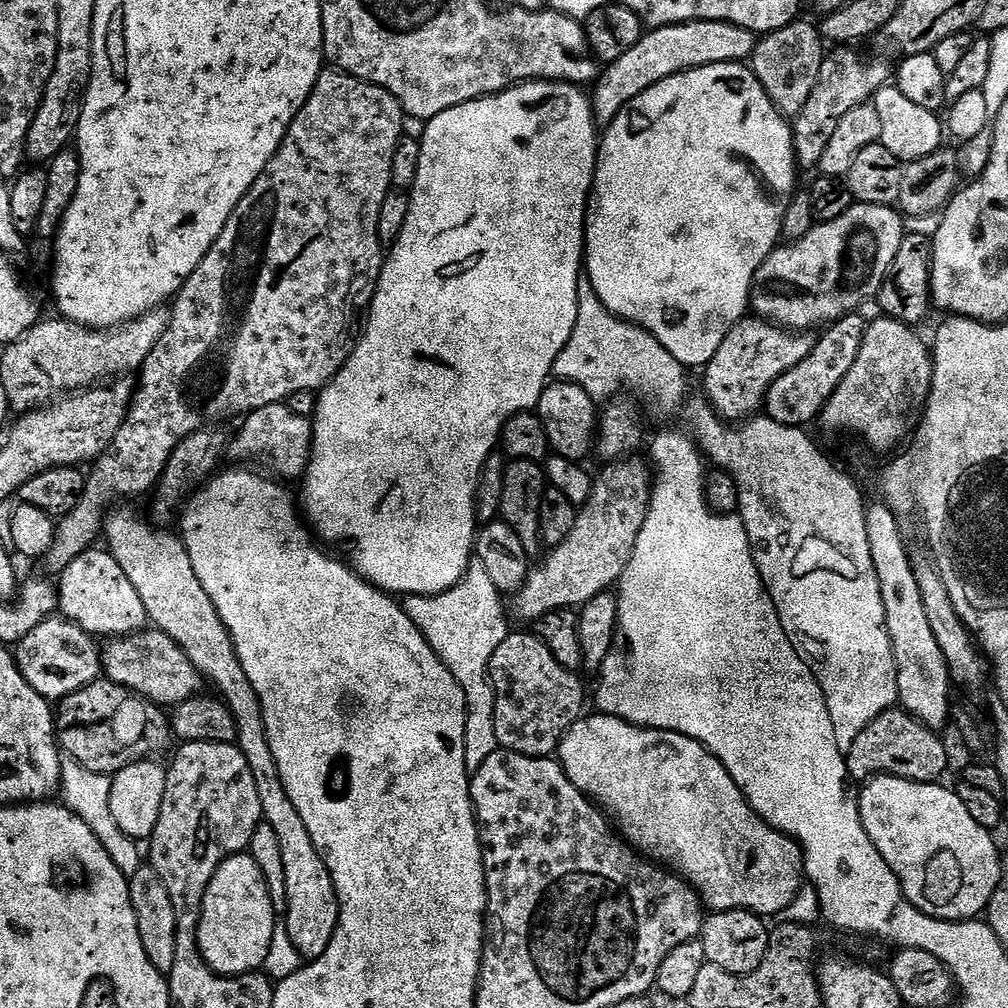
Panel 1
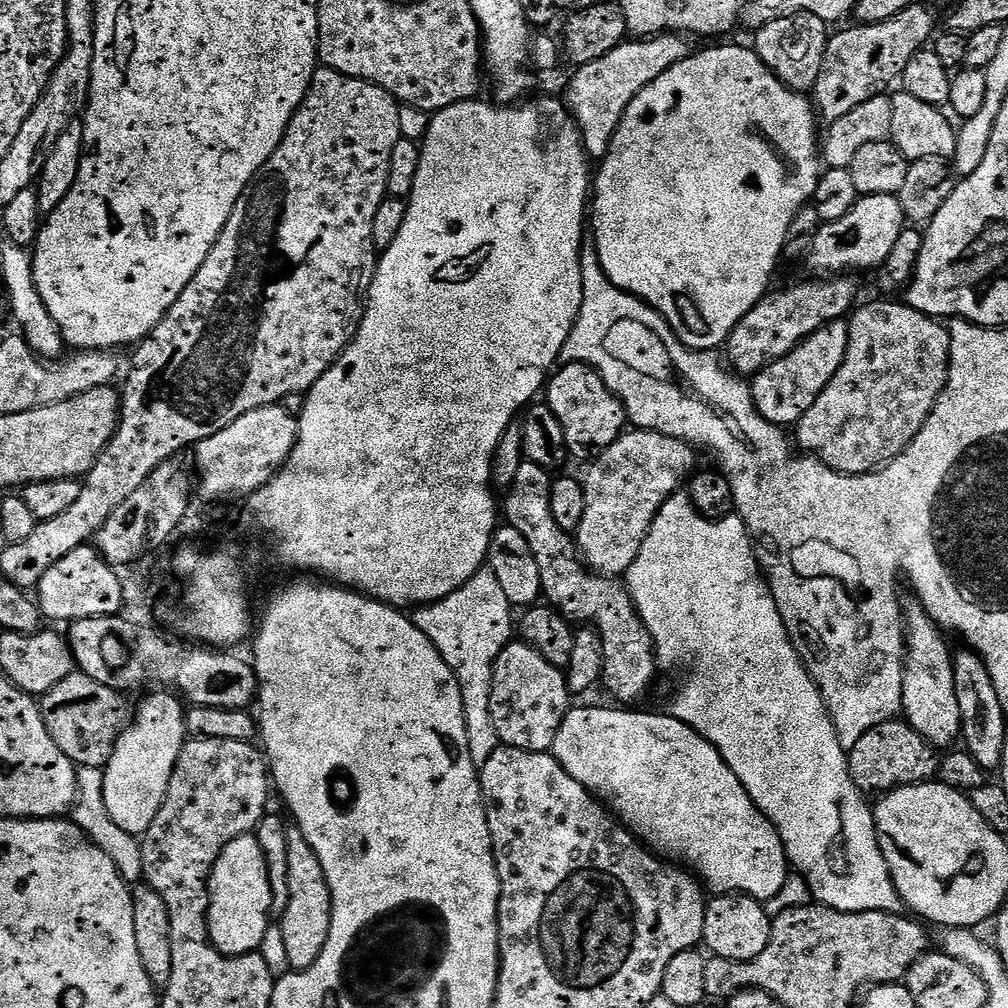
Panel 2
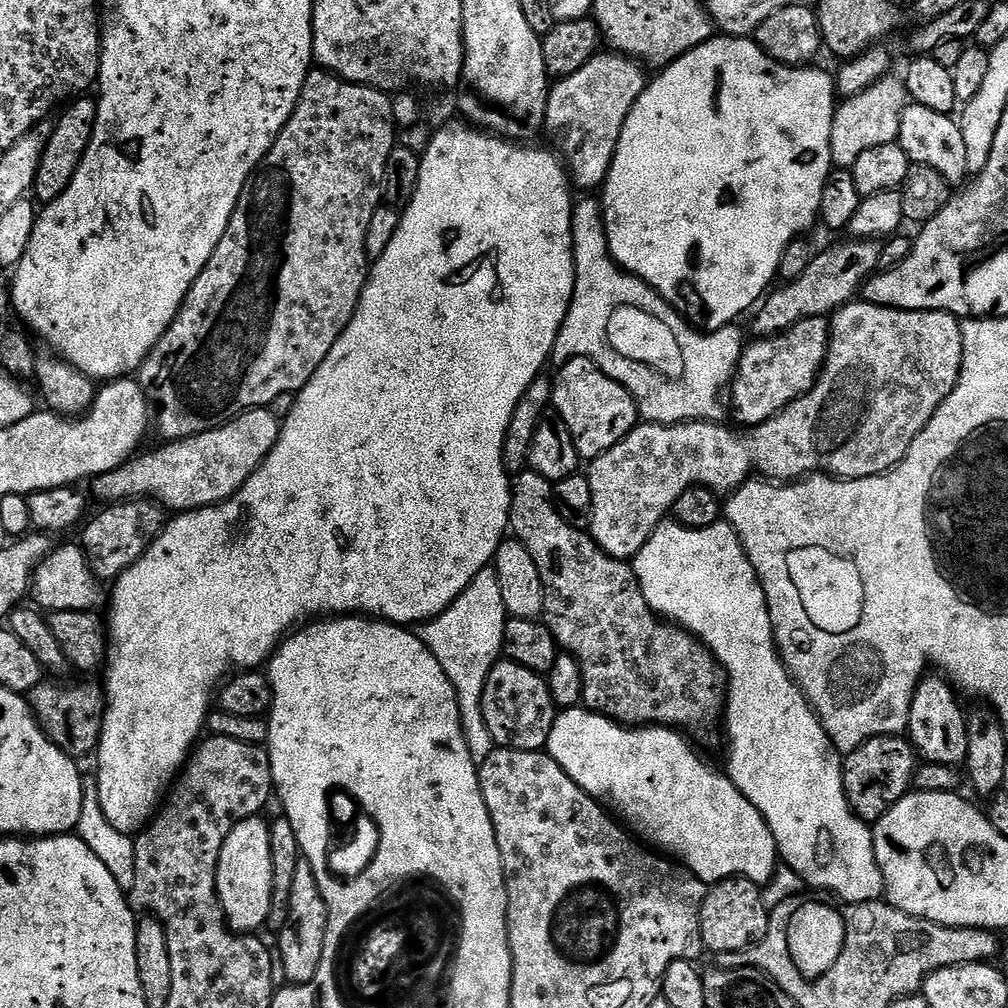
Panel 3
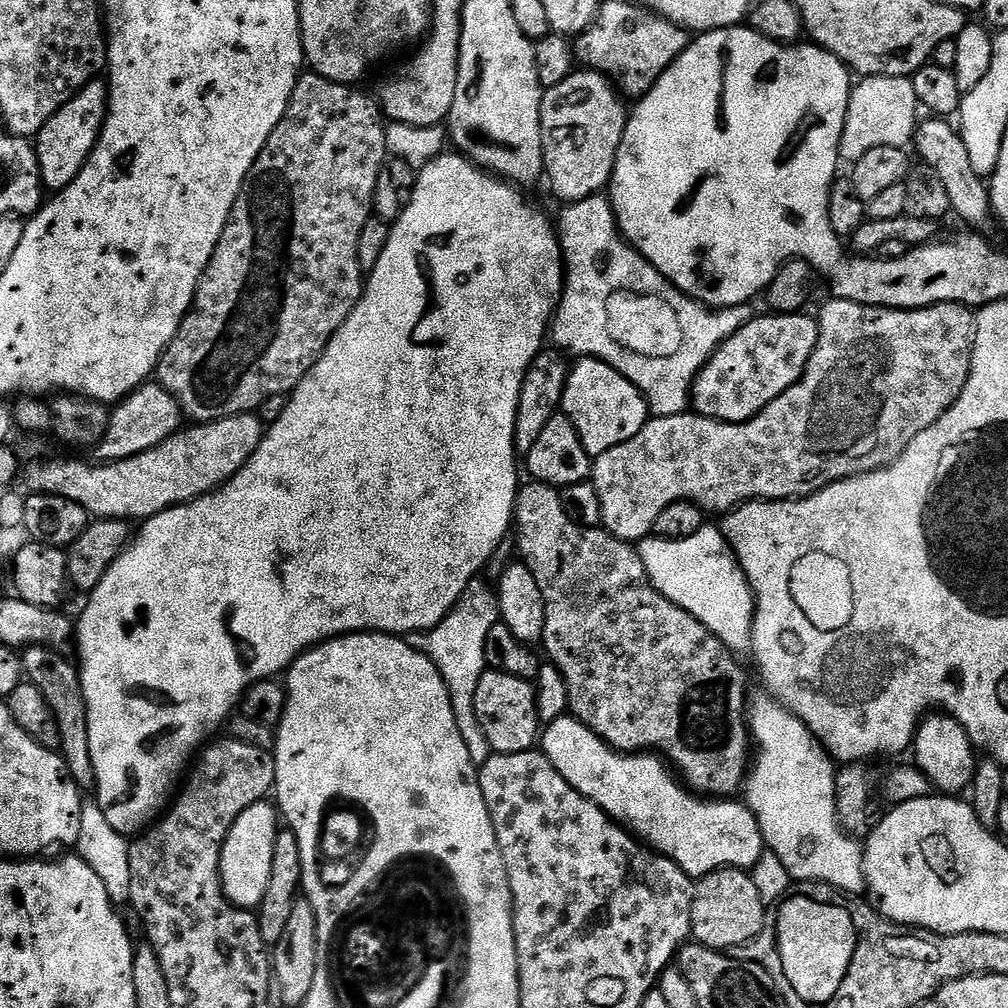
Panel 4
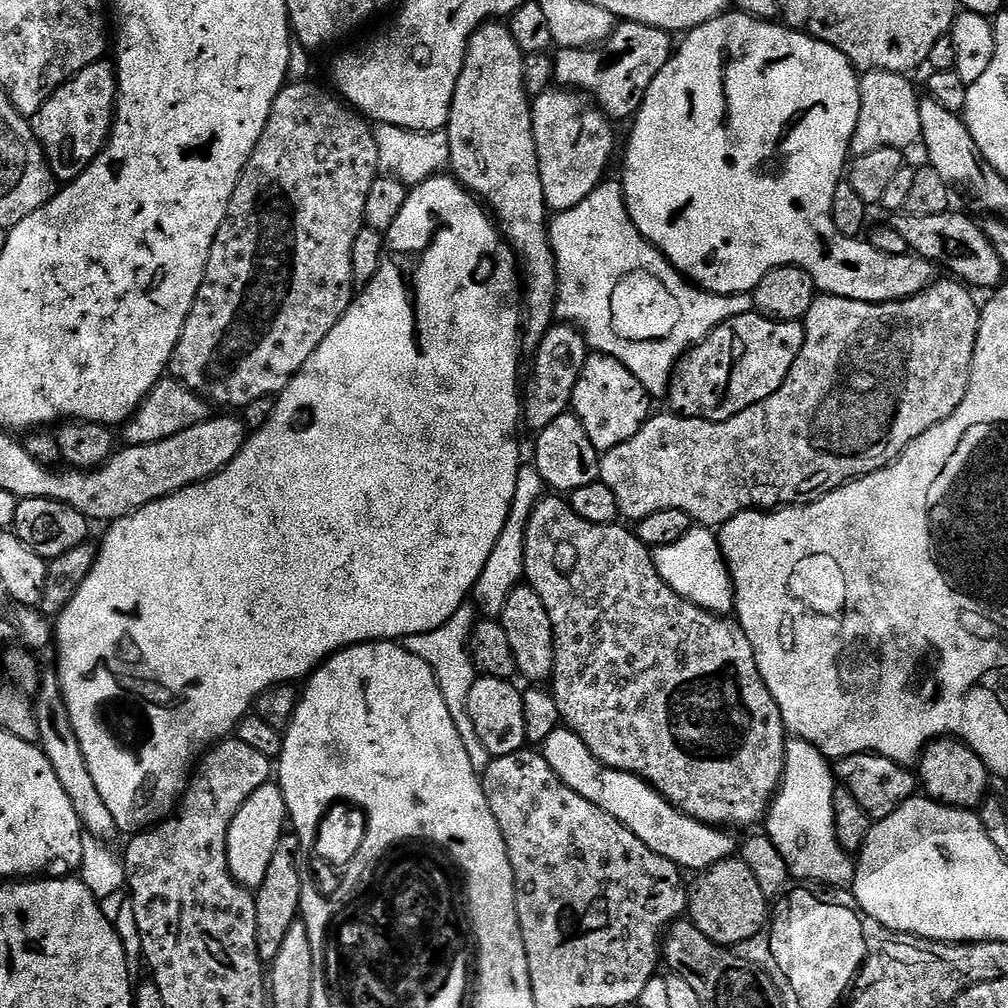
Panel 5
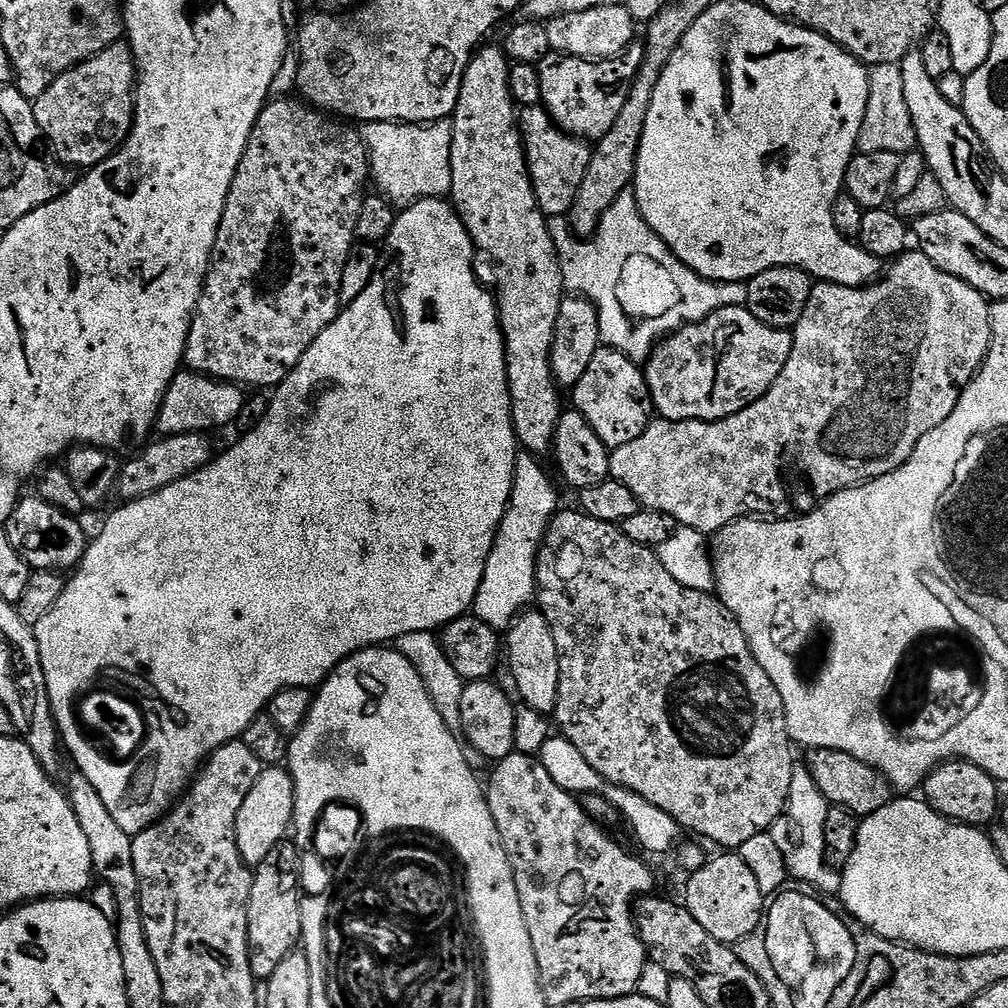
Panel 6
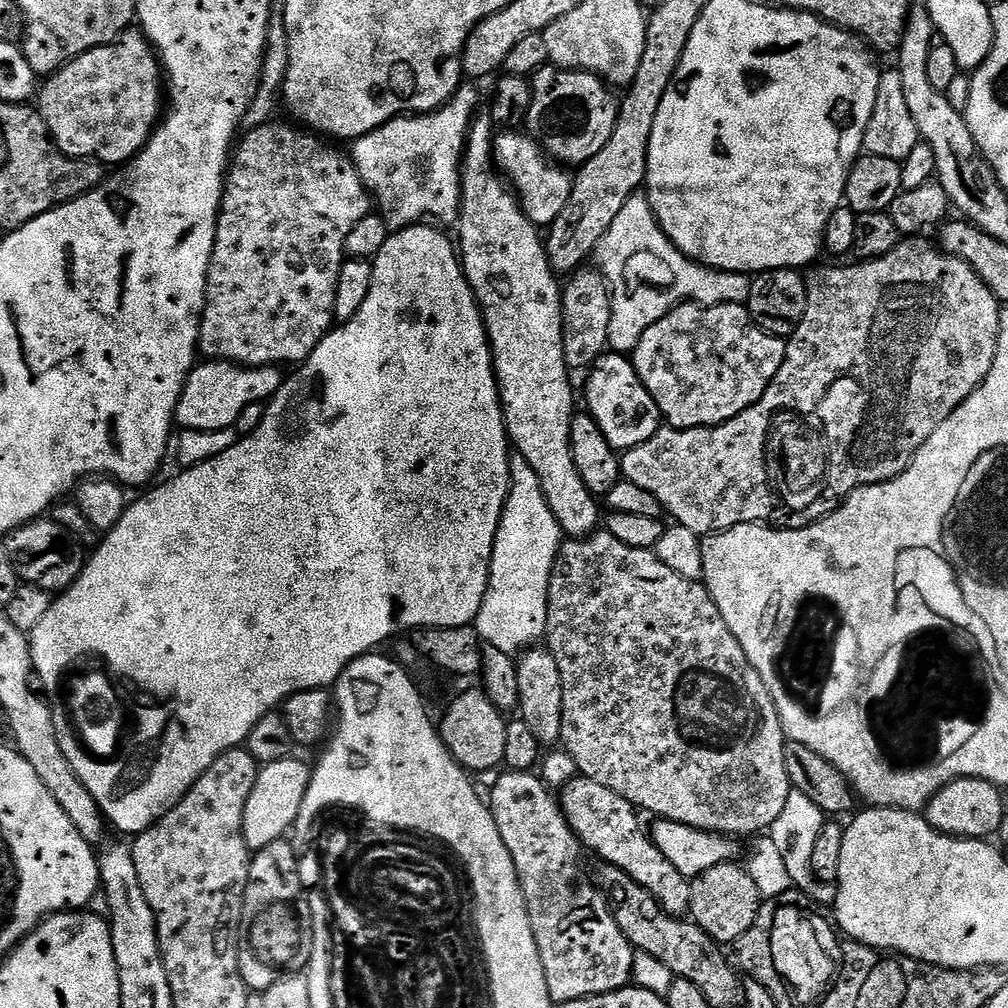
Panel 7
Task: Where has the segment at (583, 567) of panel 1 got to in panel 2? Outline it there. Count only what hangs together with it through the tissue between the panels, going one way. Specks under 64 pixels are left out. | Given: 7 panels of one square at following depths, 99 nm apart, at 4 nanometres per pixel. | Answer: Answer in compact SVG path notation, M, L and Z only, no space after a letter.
M628 430L587 465L588 473L582 476L586 514L582 514L582 526L574 539L591 571L605 578L620 578L627 573L660 508L697 471L696 456L697 449L684 440L647 430Z

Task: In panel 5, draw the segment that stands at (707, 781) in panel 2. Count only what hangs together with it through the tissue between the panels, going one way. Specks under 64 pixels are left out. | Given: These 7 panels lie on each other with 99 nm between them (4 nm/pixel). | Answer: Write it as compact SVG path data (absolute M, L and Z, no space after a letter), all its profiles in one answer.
M561 726L546 738L542 745L542 755L550 762L550 770L558 774L570 790L582 794L588 802L618 818L642 843L656 854L673 861L681 869L693 872L707 871L718 861L729 859L736 850L733 836L729 831L717 829L691 819L682 814L664 796L657 794L652 787L636 775L608 768L590 754L586 742L578 738L567 726Z

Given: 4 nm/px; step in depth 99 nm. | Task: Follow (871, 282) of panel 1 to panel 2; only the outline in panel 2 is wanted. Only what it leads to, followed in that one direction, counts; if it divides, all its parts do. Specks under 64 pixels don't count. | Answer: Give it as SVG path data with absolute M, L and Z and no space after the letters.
M874 194L873 196L861 196L850 210L850 214L838 218L838 222L821 223L818 238L814 238L814 246L806 257L806 264L809 264L816 271L813 273L816 274L857 274L856 272L864 272L867 268L875 270L879 268L882 262L886 262L890 250L894 250L894 242L898 242L898 234L902 234L905 226L906 221L899 195Z

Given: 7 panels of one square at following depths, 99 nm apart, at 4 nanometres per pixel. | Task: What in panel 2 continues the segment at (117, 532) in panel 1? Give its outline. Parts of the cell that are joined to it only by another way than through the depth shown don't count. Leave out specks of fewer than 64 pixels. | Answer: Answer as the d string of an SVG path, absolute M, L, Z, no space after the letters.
M295 826L288 829L286 859L290 865L290 902L286 902L286 914L278 921L278 925L286 946L290 969L303 970L318 962L318 954L322 954L326 938L330 938L332 895L328 879L322 870L322 862L318 862L318 854L314 854L310 842L306 842L300 829Z

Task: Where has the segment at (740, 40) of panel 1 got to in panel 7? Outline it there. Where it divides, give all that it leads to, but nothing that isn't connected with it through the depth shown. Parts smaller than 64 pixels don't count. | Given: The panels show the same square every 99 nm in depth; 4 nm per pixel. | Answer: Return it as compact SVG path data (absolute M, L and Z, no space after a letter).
M524 130L497 131L492 137L492 155L497 169L507 177L520 197L520 206L524 212L537 226L551 226L570 202L573 173L553 160L535 135Z

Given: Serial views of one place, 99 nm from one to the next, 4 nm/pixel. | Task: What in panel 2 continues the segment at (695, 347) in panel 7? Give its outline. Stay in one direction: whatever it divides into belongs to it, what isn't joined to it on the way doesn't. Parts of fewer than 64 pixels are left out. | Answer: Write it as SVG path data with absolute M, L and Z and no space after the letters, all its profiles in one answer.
M835 320L807 336L793 352L757 372L751 377L750 387L758 414L772 424L797 424L802 414L806 414L806 410L818 402L818 394L830 386L834 374L838 374L838 366L842 366L847 345L848 320Z

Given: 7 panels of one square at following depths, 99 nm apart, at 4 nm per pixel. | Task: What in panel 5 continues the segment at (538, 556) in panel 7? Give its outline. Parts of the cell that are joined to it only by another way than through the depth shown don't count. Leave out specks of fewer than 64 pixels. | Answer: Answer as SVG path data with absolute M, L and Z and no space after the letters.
M534 466L521 467L516 479L514 498L510 506L510 514L506 518L506 526L502 534L498 534L498 543L490 554L490 562L486 562L486 570L478 578L474 589L474 604L485 617L498 618L515 588L521 587L524 580L524 531L528 525L534 506L546 495L546 485Z

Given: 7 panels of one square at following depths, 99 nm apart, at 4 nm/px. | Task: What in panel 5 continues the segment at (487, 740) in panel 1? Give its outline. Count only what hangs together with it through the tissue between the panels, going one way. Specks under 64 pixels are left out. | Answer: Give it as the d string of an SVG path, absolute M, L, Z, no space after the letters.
M465 602L445 624L438 626L438 630L430 630L421 636L407 637L406 646L410 654L422 658L422 662L426 662L430 670L434 670L434 678L442 690L442 698L446 698L450 718L454 718L454 726L458 726L462 746L466 746L466 754L470 754L470 762L474 762L474 770L482 774L488 769L490 757L486 746L482 746L482 738L478 738L478 730L474 730L474 721L470 718L468 705L470 690L478 678L474 653L470 647L477 623L477 609L471 603Z

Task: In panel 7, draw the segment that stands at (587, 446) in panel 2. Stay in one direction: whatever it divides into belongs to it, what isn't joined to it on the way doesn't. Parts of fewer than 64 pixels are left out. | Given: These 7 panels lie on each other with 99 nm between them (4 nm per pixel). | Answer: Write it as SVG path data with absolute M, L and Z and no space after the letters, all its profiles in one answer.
M611 350L605 351L604 355L599 356L587 369L586 375L588 375L588 381L584 384L584 400L588 403L587 415L592 416L594 422L598 422L606 442L610 442L610 446L615 448L617 453L627 452L628 449L654 438L654 434L660 431L662 427L660 408L654 402L650 390L646 390L642 378L637 374L636 367L632 365L627 355Z

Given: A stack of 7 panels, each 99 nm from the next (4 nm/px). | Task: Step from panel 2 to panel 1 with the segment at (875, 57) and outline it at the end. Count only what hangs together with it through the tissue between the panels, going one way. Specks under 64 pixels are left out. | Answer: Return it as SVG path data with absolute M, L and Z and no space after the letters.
M840 46L825 55L814 94L810 94L806 106L802 106L800 113L791 121L797 169L819 169L822 153L826 151L826 145L838 122L842 122L842 117L849 110L854 110L854 106L869 103L877 90L885 87L893 75L893 65L887 59L875 60L872 56L855 52L856 50L852 46Z

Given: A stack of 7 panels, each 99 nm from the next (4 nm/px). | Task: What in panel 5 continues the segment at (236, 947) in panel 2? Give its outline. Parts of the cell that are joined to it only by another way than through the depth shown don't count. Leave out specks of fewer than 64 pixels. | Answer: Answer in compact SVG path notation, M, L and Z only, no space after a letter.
M276 782L258 786L258 790L254 790L250 798L246 798L242 810L234 814L234 822L230 822L228 831L228 868L232 871L232 877L243 888L255 890L262 886L262 882L266 882L266 870L270 870L270 858L274 858L274 850L278 850L288 823L286 798L279 783Z

